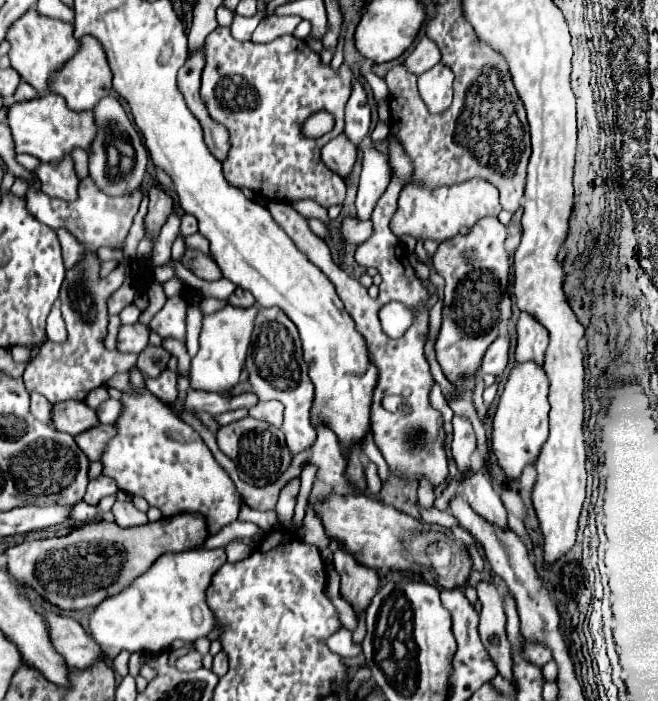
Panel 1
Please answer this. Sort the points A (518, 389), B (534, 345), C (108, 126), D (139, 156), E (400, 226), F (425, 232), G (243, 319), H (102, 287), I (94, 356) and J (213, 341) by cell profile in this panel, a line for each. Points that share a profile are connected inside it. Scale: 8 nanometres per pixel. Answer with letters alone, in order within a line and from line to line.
A
B
C D
E F
G J
H I

